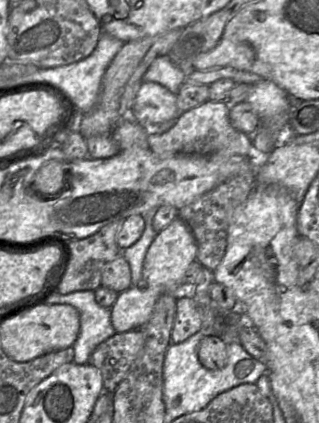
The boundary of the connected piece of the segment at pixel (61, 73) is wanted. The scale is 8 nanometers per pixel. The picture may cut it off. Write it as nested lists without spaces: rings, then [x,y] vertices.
[[[102,32],[96,48],[85,59],[53,68],[39,68],[31,74],[21,76],[21,80],[23,80],[23,83],[34,81],[50,84],[72,105],[74,113],[78,113],[81,116],[84,113],[88,113],[96,105],[103,75],[124,44],[122,40]]]

